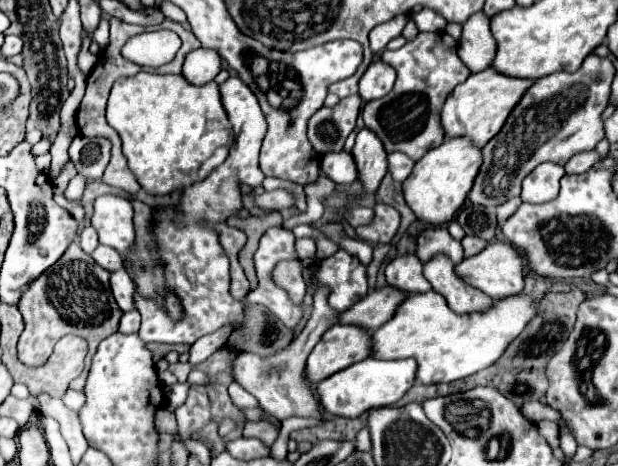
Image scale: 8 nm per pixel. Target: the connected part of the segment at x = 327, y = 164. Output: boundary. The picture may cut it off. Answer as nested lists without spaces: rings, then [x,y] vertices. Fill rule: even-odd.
[[[346,151],[326,153],[320,161],[320,167],[326,173],[326,177],[338,185],[350,185],[352,181],[356,181],[356,165],[352,155]]]

